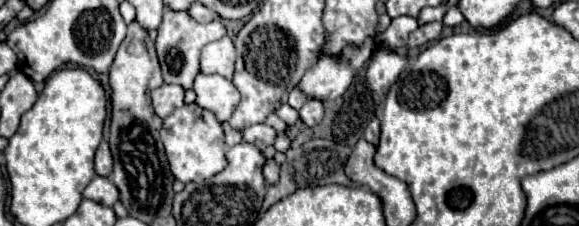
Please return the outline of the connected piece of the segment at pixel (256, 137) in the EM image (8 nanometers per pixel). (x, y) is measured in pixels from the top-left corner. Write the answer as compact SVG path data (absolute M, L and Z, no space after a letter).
M254 124L254 126L248 126L242 130L242 136L244 136L244 142L250 142L250 144L258 144L258 148L266 148L270 144L274 144L274 138L276 138L276 130L268 124Z

